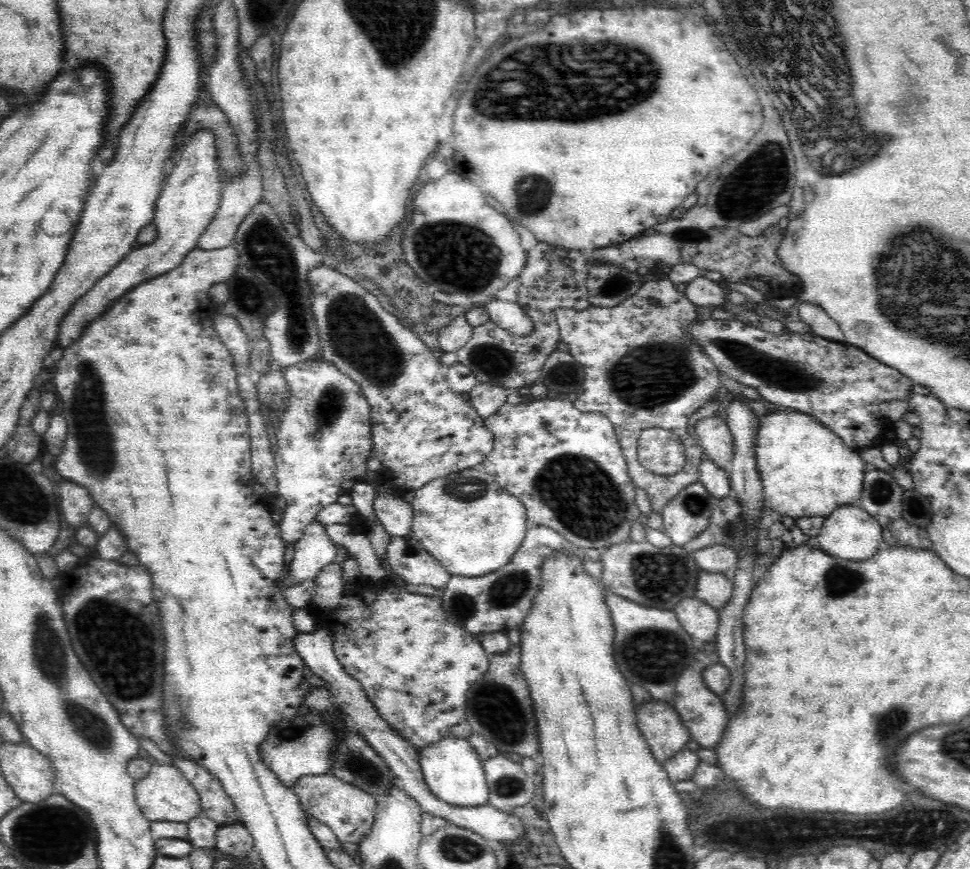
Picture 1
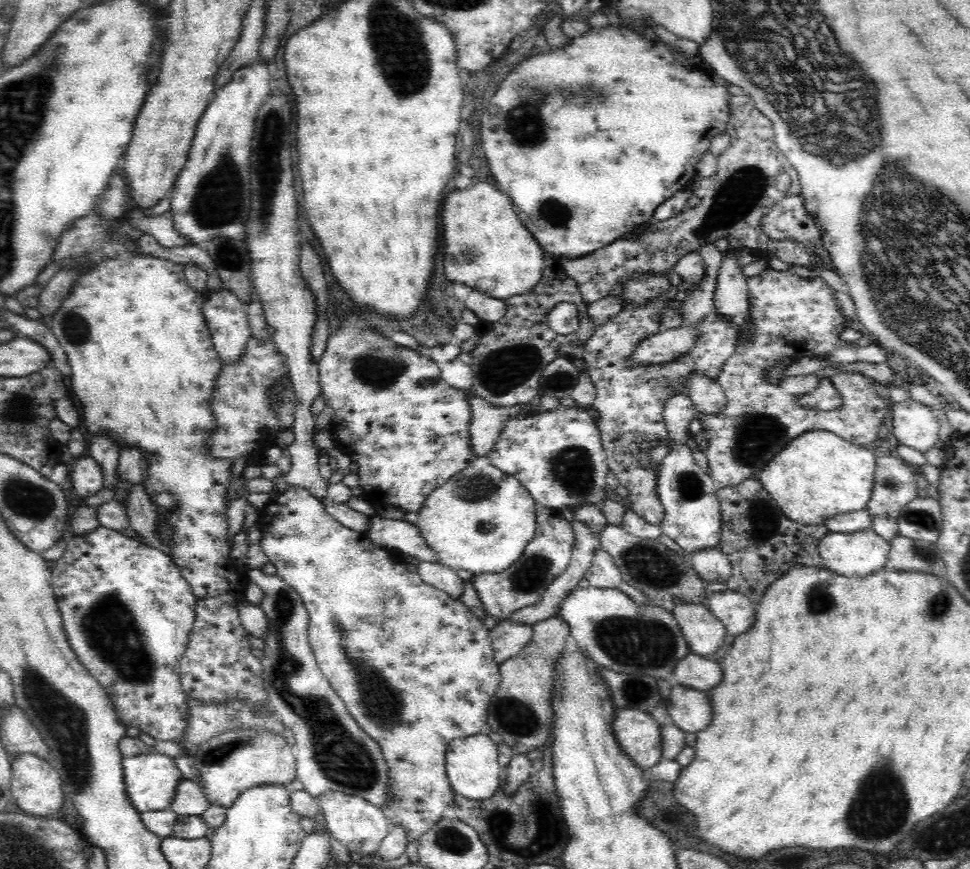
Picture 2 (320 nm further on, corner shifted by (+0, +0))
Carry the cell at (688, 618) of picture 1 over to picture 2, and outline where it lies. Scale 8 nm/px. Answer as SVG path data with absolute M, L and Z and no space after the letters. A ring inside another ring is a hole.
M678 602L672 613L692 653L704 656L722 646L726 628L706 604Z

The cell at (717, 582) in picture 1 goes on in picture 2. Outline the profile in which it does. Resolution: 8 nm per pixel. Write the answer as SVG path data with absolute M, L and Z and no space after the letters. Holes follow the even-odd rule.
M727 590L708 595L707 607L725 626L727 634L738 637L754 623L755 606L745 594Z

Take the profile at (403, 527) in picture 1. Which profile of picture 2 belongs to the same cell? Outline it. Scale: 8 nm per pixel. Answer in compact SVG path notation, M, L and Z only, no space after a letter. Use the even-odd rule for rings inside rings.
M376 512L369 516L369 520L371 525L366 533L374 544L399 554L409 554L424 562L439 562L434 549L426 544L416 524L404 519L380 517Z

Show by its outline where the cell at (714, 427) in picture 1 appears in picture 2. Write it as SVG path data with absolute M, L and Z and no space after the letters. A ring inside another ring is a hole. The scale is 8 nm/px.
M702 374L691 375L689 385L685 390L694 409L700 414L718 416L728 402L726 394L717 380L706 378Z

